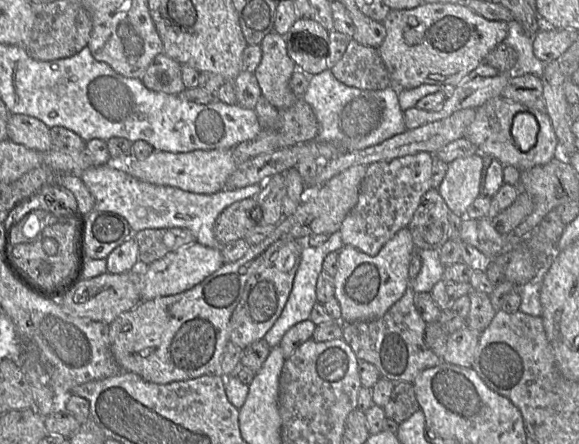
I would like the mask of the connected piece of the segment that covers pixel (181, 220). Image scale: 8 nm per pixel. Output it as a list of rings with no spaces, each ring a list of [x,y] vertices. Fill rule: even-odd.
[[[94,165],[80,175],[95,199],[95,210],[112,211],[123,216],[133,232],[145,229],[186,228],[190,230],[196,242],[210,248],[220,249],[221,243],[214,235],[214,224],[220,213],[229,205],[247,198],[257,196],[268,185],[268,180],[235,190],[221,190],[214,194],[198,194],[180,188],[157,185],[137,179],[125,172],[107,165]],[[139,207],[147,210],[145,218],[139,218],[136,211]]]

